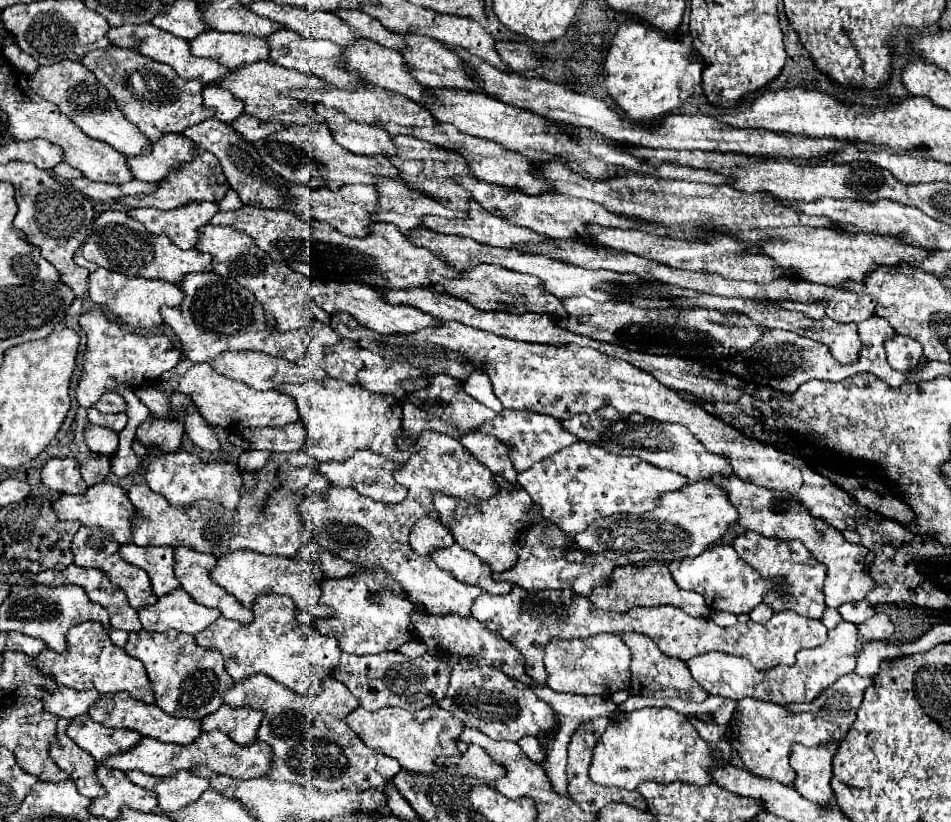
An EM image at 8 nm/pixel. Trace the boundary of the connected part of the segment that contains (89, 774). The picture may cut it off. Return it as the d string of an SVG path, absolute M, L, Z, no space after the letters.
M60 719L58 721L58 735L56 735L56 743L52 743L50 753L54 763L58 763L58 767L62 771L68 771L70 777L74 779L78 793L90 799L96 799L100 795L104 795L104 787L100 785L98 777L96 777L96 761L92 759L92 755L88 755L86 751L82 751L66 733L70 721L68 719Z

